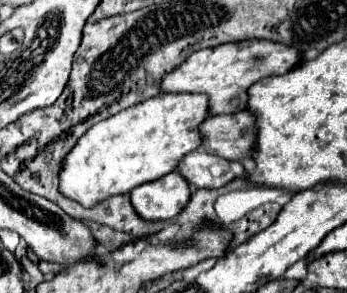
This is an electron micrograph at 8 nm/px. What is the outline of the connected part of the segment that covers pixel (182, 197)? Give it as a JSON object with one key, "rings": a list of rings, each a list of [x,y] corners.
{"rings":[[[172,171],[156,181],[138,185],[130,197],[136,213],[146,221],[174,219],[190,201],[192,189],[186,179]]]}

